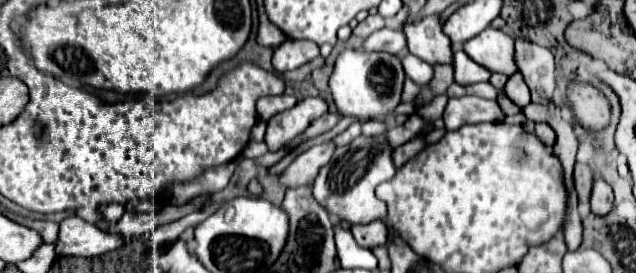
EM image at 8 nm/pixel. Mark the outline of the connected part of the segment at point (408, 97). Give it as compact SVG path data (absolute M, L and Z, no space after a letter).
M411 78L405 80L405 88L403 88L403 102L411 102L413 98L417 98L417 94L421 94L421 86L415 84Z

